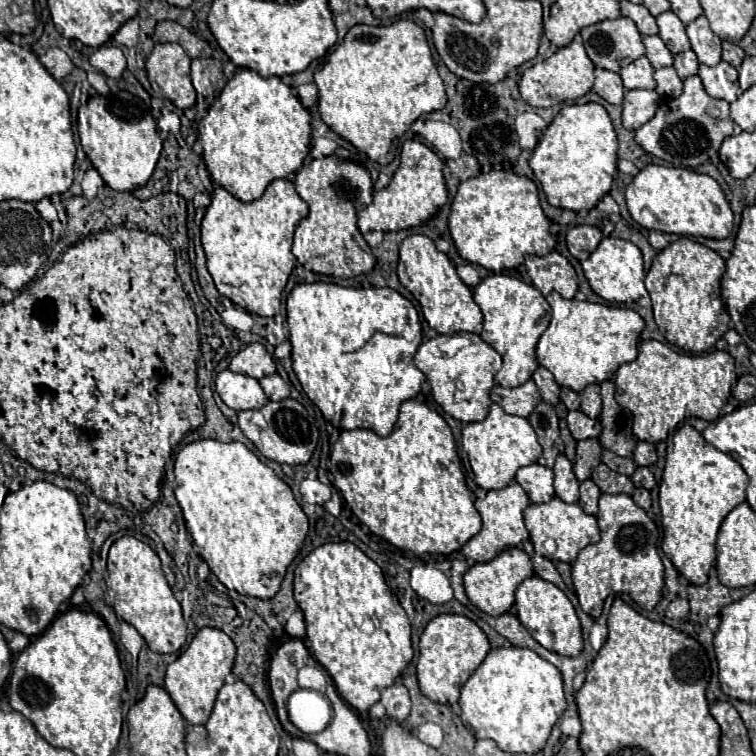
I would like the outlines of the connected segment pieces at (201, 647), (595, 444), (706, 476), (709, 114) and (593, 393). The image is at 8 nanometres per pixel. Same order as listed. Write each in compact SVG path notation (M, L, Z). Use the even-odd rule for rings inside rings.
M201 628L187 650L167 666L165 674L165 690L175 700L179 712L189 724L205 724L213 710L219 688L225 684L225 678L231 674L235 660L235 644L233 640L217 630L217 628Z
M587 438L587 440L581 440L577 444L577 462L573 464L573 470L575 470L575 476L579 482L587 480L593 472L593 468L601 462L601 444L599 440L595 438Z
M689 424L673 436L673 450L667 454L659 484L659 504L663 520L661 548L675 568L691 582L705 584L707 572L715 564L715 538L725 516L745 500L749 476L741 464L703 440Z
M689 76L685 80L683 94L663 102L657 108L657 114L637 130L635 140L645 152L669 162L671 166L695 168L711 160L719 152L721 142L733 134L735 122L729 116L729 102L711 98L703 88L701 78Z
M589 384L585 390L579 392L581 396L581 410L589 418L597 418L601 412L601 394L599 394L599 384Z

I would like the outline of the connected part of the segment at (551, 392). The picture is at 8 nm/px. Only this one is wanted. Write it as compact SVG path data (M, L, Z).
M539 366L535 370L535 374L533 374L533 380L535 380L535 384L537 384L539 392L541 392L541 398L555 406L559 402L559 384L555 382L553 374L547 368Z

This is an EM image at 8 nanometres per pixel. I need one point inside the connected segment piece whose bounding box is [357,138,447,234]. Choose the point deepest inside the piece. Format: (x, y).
(417, 192)

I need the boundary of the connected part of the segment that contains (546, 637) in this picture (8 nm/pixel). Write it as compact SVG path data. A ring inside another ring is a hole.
M531 576L531 578L523 580L515 592L515 606L517 606L517 616L519 616L521 624L543 648L557 652L561 656L579 656L581 654L583 634L581 634L579 618L575 614L571 600L555 584L539 578L539 576Z

